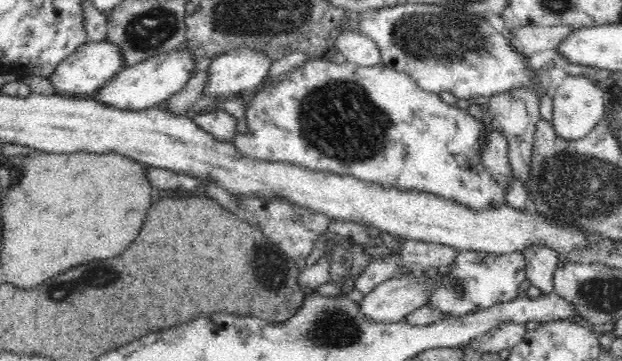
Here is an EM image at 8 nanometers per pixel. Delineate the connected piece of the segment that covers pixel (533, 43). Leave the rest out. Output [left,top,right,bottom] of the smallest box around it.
[508,25,576,59]

